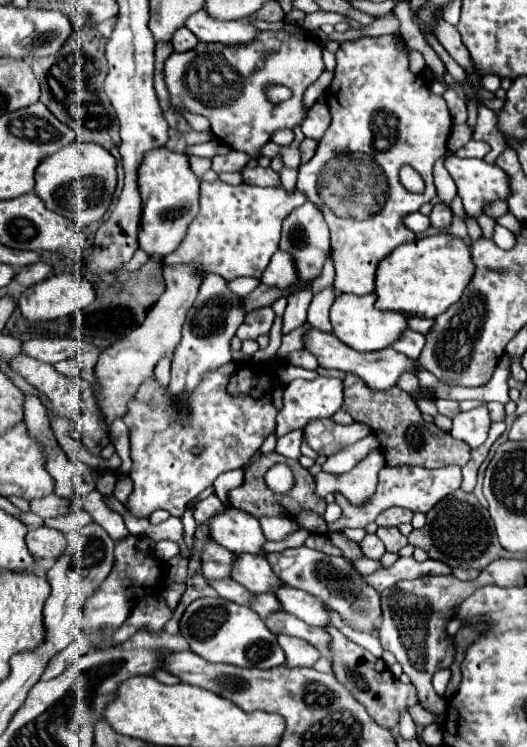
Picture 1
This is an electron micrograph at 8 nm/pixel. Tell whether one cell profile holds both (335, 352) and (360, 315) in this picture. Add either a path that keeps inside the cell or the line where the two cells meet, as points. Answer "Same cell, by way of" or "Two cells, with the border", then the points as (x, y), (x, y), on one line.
Two cells, with the border (333, 334), (338, 337), (338, 340), (342, 341), (342, 344), (349, 345), (350, 348), (358, 352), (381, 352), (381, 349), (388, 349), (393, 346)

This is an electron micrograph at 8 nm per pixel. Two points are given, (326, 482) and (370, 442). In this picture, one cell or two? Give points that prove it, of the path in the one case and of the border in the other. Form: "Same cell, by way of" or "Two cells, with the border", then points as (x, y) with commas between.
Two cells, with the border (323, 471), (338, 475), (349, 472), (371, 451), (379, 449)

